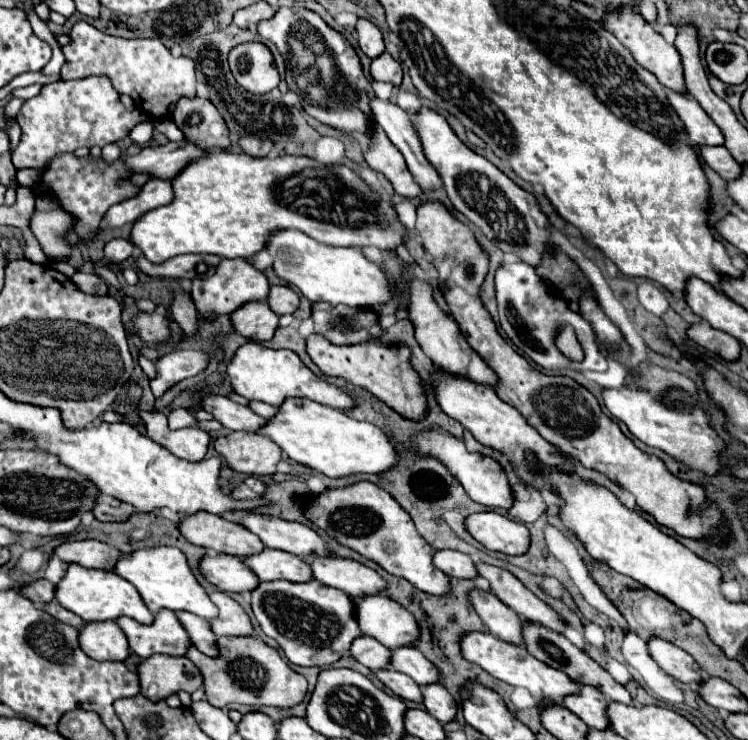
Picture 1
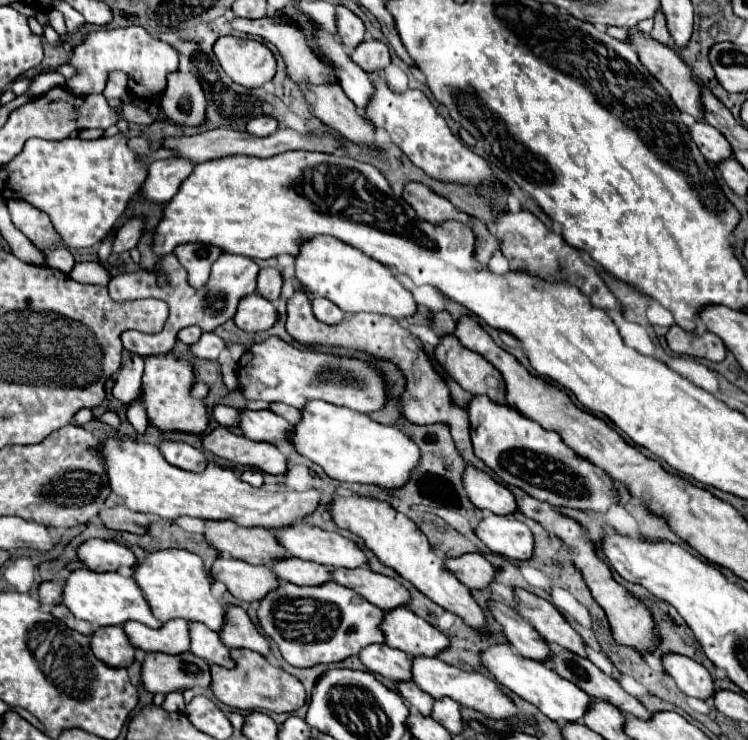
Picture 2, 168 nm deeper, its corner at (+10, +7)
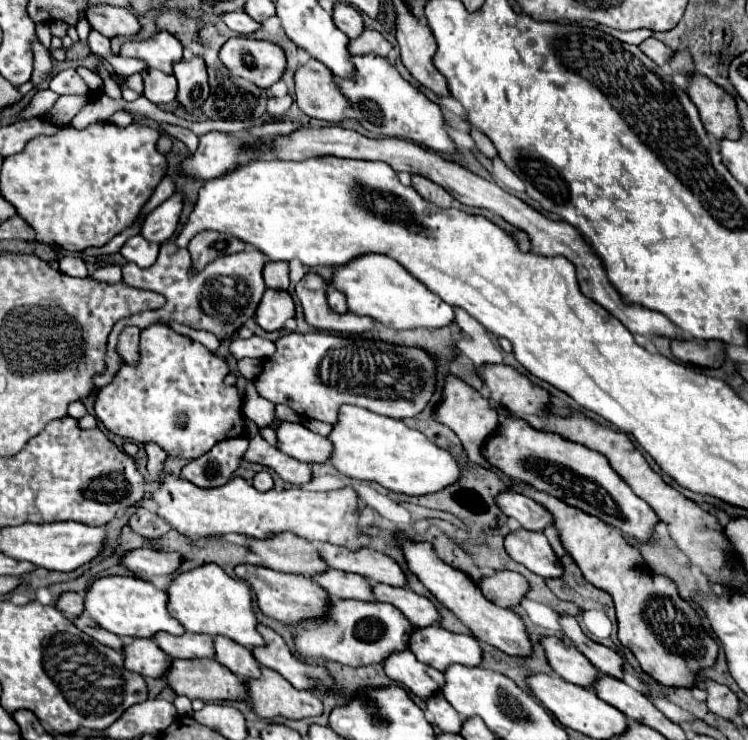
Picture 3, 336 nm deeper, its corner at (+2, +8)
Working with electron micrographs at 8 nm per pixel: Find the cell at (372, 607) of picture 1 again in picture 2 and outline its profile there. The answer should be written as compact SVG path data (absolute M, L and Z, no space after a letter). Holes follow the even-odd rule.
M408 608L386 612L380 626L384 632L386 644L406 652L412 658L418 658L418 656L432 658L450 646L448 638L440 630L430 626L424 618L416 616Z

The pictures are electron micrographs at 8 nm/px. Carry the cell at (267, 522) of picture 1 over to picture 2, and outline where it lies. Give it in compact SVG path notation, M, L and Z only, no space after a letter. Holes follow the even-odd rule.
M302 522L296 526L276 530L274 534L278 542L286 546L286 550L296 558L334 568L368 566L366 554L352 540L336 532L326 532L318 526Z

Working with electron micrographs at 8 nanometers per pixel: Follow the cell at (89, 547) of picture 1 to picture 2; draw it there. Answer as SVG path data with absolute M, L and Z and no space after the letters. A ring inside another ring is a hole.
M88 540L78 548L78 556L94 572L114 572L138 564L138 558L126 546L112 540Z

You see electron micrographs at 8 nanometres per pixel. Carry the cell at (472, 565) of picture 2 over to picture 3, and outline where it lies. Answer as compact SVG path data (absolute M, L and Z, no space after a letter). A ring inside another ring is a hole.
M496 571L490 577L482 577L478 581L478 587L494 605L512 607L526 595L528 581L514 571Z

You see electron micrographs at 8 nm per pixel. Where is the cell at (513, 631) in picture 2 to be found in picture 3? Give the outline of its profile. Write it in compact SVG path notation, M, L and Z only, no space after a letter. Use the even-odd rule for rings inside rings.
M542 635L540 645L544 647L548 665L566 681L590 687L594 677L598 677L598 669L570 641Z

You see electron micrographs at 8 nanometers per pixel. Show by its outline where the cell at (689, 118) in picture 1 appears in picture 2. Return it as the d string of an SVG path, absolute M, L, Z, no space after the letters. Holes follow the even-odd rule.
M696 122L690 128L690 136L696 142L698 150L704 154L704 158L712 164L718 164L722 158L732 158L732 146L730 142L710 124Z

